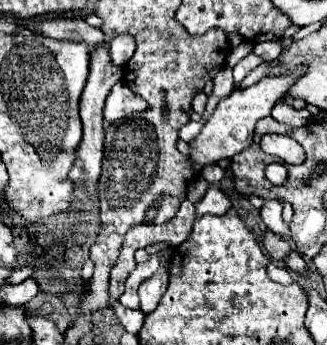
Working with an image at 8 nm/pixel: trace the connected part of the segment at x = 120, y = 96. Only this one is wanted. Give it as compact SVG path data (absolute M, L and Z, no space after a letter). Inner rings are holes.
M116 83L106 99L104 119L118 121L130 113L140 113L146 109L148 109L148 105L146 105L146 101L142 101L142 97L138 97L132 89L126 89L124 83Z

